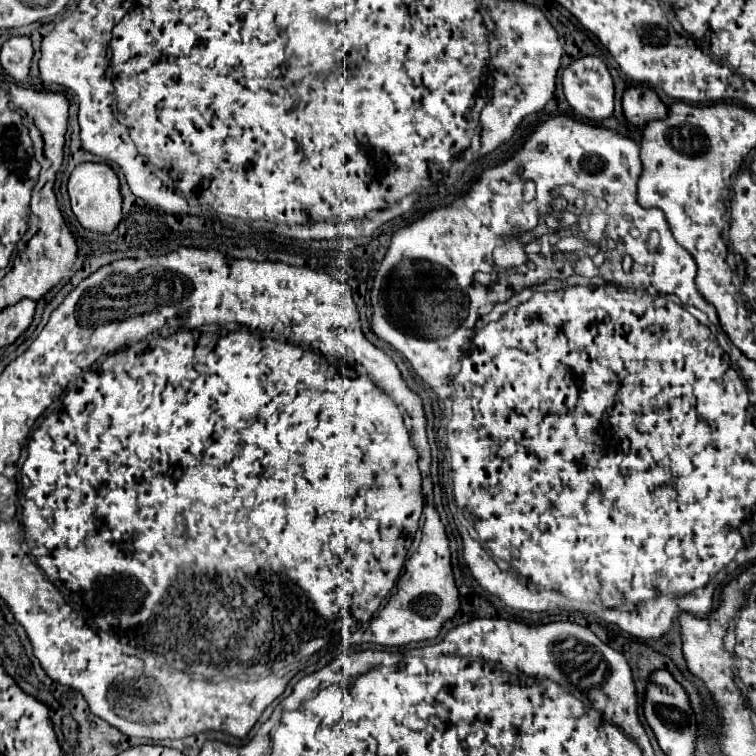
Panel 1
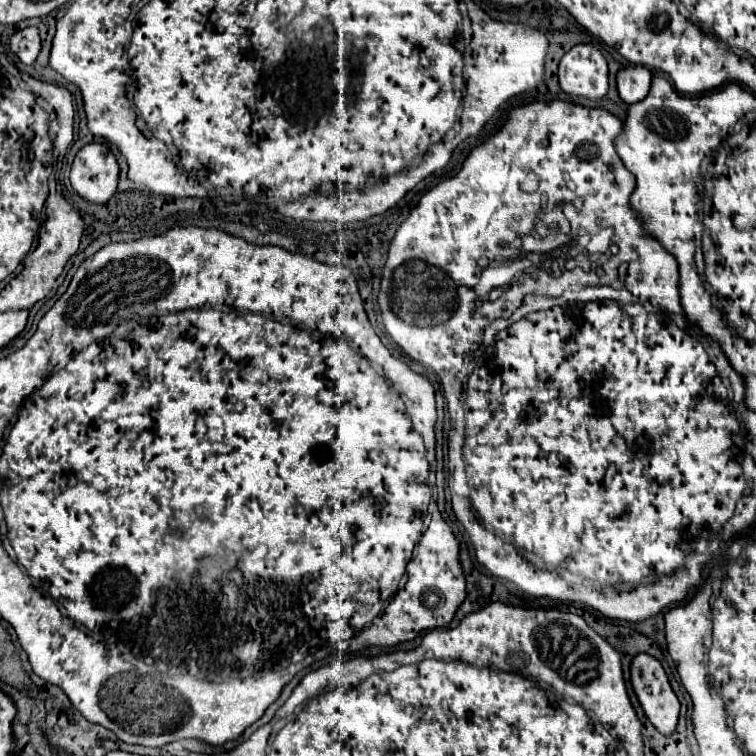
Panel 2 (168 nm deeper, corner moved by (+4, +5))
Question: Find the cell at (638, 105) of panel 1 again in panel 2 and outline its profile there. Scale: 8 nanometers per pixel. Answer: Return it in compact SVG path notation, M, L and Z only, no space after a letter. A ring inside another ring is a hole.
M630 65L630 67L622 67L616 75L618 81L618 93L622 97L624 103L636 103L642 101L648 91L650 91L650 83L652 83L652 73L646 71L646 67L638 67L638 65Z

